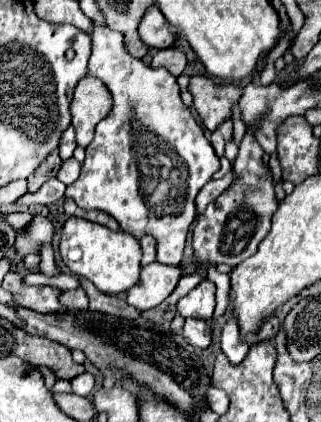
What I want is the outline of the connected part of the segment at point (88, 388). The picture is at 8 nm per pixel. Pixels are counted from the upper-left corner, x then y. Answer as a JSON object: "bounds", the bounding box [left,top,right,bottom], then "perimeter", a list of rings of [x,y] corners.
{"bounds":[71,372,95,396],"perimeter":[[[83,372],[81,376],[77,376],[77,378],[71,380],[71,386],[73,386],[75,394],[89,396],[93,392],[93,388],[95,388],[95,376],[89,374],[89,372]]]}

